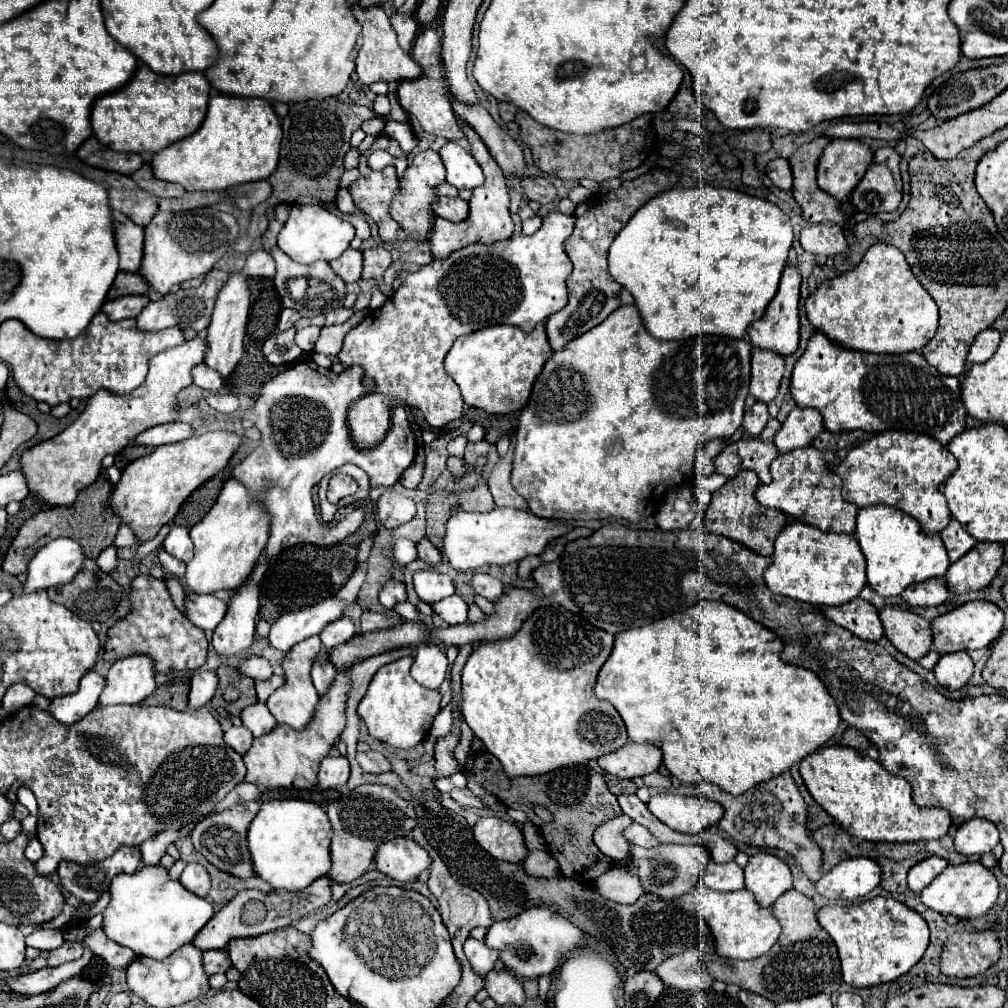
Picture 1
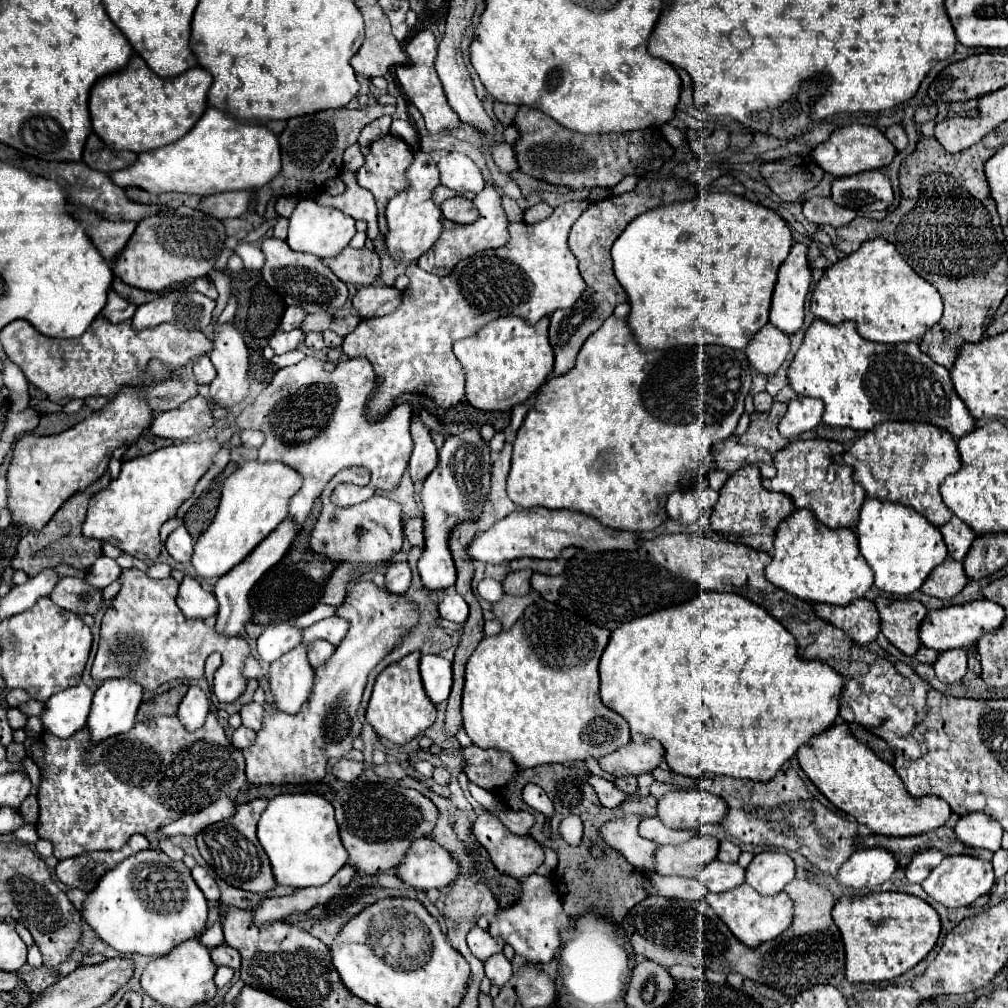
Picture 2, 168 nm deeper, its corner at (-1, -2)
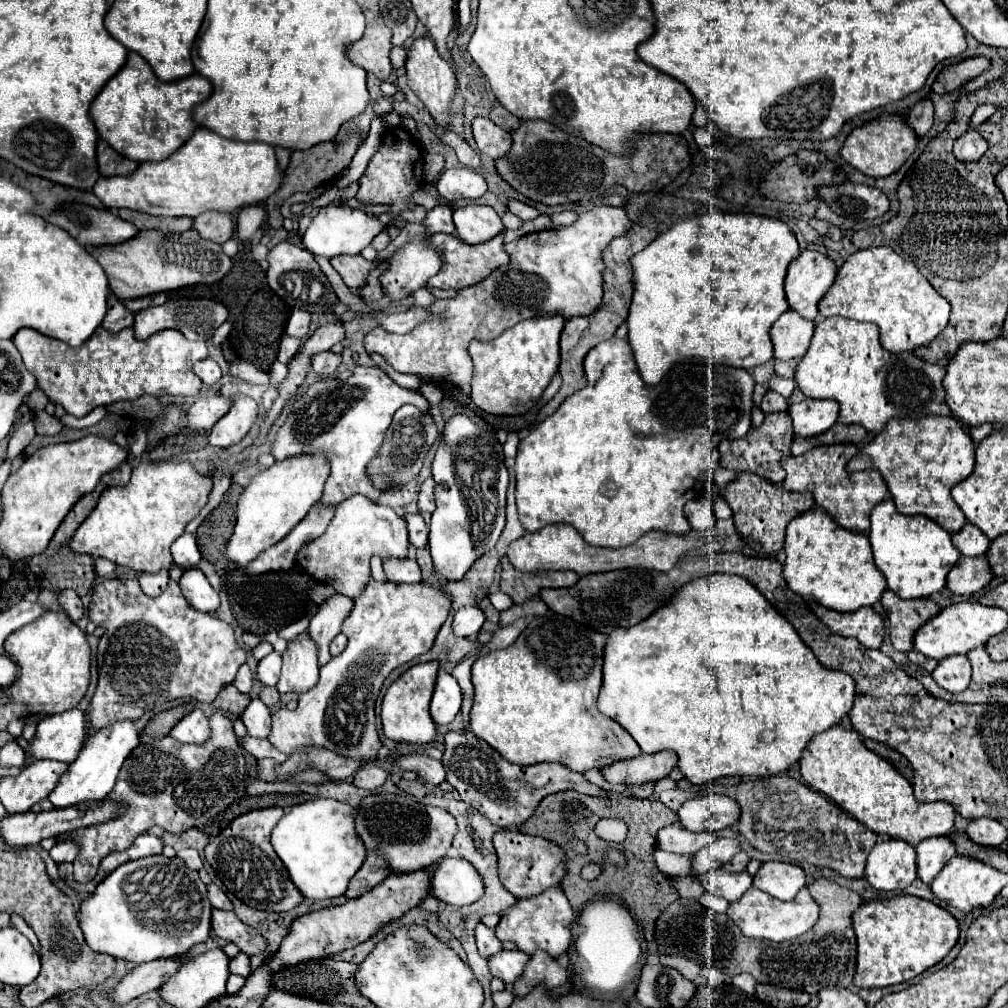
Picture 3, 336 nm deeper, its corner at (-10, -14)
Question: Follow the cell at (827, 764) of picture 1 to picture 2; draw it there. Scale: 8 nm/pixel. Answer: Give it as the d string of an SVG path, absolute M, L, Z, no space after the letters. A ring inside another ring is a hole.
M846 723L834 725L802 745L798 749L798 763L806 777L834 807L846 815L852 815L860 825L868 827L876 835L908 837L928 833L946 825L952 815L944 799L930 795L920 799L910 797L894 767L878 759L866 745L856 741L848 733Z

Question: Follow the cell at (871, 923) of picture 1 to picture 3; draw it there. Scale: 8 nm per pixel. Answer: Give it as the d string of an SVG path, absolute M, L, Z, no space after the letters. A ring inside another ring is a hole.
M905 893L895 895L893 899L863 903L853 915L853 927L857 935L857 971L853 983L857 987L867 987L867 989L897 985L921 975L925 969L939 963L955 947L959 939L959 921L949 911L935 905L933 901Z

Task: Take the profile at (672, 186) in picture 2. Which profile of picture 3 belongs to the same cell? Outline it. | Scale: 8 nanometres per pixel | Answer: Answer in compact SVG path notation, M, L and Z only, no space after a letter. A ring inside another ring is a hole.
M645 217L643 219L643 225L633 225L633 229L623 235L623 237L617 237L613 239L607 249L603 251L603 261L605 261L605 275L603 275L603 301L601 305L591 313L591 315L585 315L585 317L573 317L573 319L567 319L565 327L563 327L563 333L561 333L561 375L563 375L563 385L561 389L557 391L557 395L539 411L537 415L537 423L543 421L545 417L549 417L551 413L555 413L555 409L569 397L573 395L575 391L583 389L587 385L587 377L585 377L585 371L583 371L583 359L585 355L601 341L607 341L615 335L617 327L621 323L627 321L627 315L629 315L629 305L631 305L631 297L633 297L633 269L631 269L631 257L639 251L643 251L643 247L647 247L653 239L657 237L657 231L655 231L655 223Z

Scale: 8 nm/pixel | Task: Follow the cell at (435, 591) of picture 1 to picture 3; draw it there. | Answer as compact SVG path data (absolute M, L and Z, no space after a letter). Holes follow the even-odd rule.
M457 413L453 415L443 429L441 443L437 447L433 459L433 479L435 479L435 501L437 509L431 517L429 531L429 547L437 573L447 581L463 579L463 575L471 569L471 565L489 553L503 527L505 527L505 491L509 483L509 473L503 463L503 445L497 441L493 429L479 427L471 417Z

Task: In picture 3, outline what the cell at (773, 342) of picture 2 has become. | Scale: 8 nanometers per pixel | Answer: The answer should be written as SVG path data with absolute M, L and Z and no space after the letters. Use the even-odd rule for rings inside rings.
M785 311L771 327L771 341L775 345L775 359L803 357L813 337L815 321L801 317L797 311Z

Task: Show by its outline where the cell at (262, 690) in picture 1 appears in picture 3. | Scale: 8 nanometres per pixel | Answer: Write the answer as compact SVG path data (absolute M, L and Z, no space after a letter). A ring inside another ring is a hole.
M241 665L241 667L239 667L239 673L237 673L235 681L233 681L233 685L235 685L241 693L249 693L251 687L253 687L253 681L255 681L255 675L251 673L251 669L249 669L247 665Z

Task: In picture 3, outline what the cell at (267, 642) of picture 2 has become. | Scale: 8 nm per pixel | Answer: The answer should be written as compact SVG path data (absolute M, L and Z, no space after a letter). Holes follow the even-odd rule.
M273 651L257 663L255 677L263 687L275 687L279 681L279 673L281 673L281 653Z

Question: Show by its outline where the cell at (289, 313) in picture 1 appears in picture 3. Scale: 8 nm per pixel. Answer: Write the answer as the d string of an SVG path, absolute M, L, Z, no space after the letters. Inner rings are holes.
M293 309L293 311L291 311L291 317L289 317L289 321L287 321L285 333L287 333L287 335L293 335L293 337L299 337L299 339L305 339L307 333L309 333L309 321L311 321L309 311Z

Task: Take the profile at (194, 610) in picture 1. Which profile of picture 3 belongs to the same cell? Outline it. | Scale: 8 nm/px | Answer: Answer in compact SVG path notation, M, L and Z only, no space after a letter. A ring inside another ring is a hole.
M187 569L179 581L185 599L203 613L215 613L219 607L219 593L211 587L199 569Z

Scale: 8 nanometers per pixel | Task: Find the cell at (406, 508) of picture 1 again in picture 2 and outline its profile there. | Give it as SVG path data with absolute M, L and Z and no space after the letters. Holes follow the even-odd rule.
M352 466L346 468L324 487L320 499L322 499L322 511L320 517L314 525L312 531L312 539L310 539L310 547L316 551L322 551L322 555L330 557L336 563L348 561L348 563L380 563L380 561L390 561L400 549L402 549L402 525L404 525L404 517L402 517L402 505L388 499L388 497L380 497L374 495L372 499L360 503L360 505L352 505L346 509L334 507L330 503L330 493L338 483L351 482L360 486L365 486L370 481L370 474L364 467ZM362 527L362 535L356 535L356 529Z

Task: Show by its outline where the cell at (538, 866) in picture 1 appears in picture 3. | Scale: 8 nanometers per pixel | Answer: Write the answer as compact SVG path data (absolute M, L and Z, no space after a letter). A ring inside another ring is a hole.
M551 887L537 897L517 901L515 907L511 907L503 913L495 931L501 941L513 941L517 945L517 949L525 951L527 955L533 955L537 949L543 949L549 955L557 957L557 955L565 953L569 947L571 921L573 921L573 909L571 909L565 893L559 887Z

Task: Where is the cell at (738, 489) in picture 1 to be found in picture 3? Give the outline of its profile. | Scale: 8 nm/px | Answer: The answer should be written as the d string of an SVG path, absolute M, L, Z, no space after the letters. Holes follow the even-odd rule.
M737 473L733 481L725 487L725 501L733 509L733 519L739 535L745 543L749 543L753 549L759 551L759 555L773 557L783 547L785 541L785 529L791 519L801 515L803 511L809 511L809 507L815 505L811 493L791 493L783 487L775 487L771 481L755 475L755 473Z

